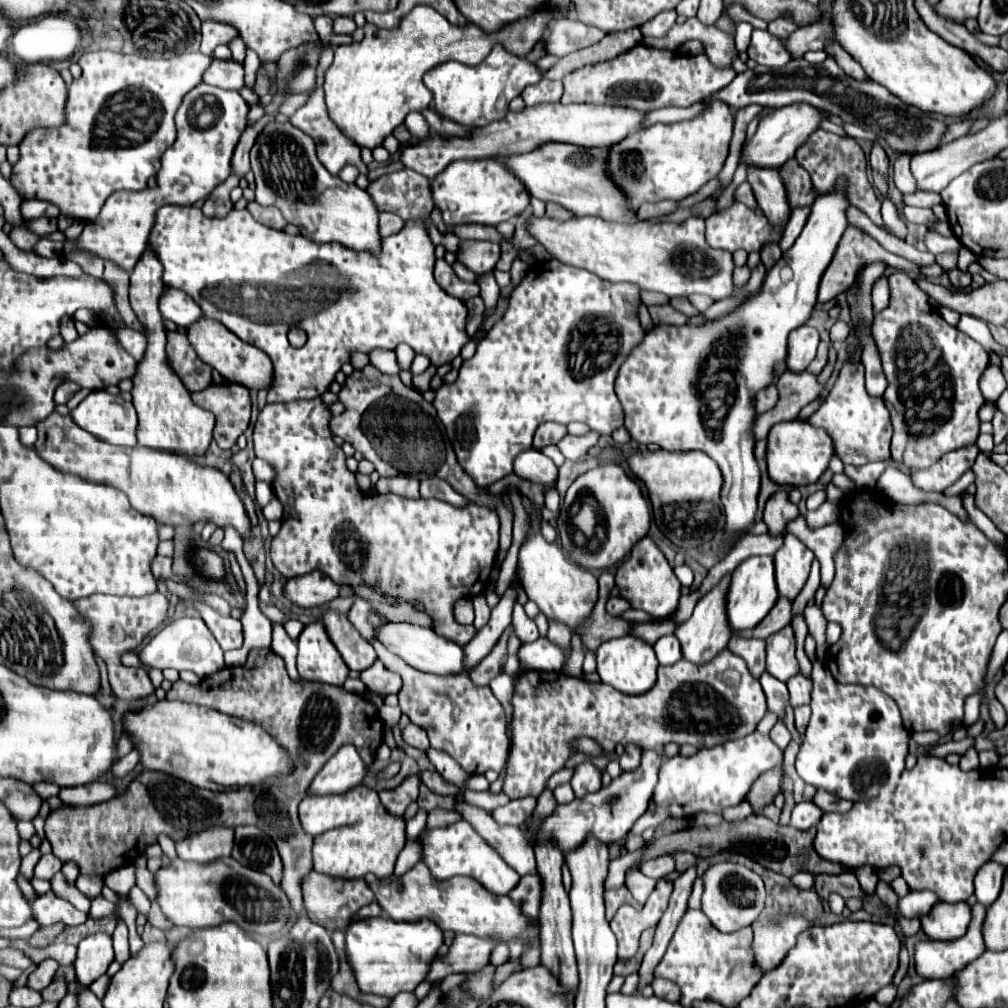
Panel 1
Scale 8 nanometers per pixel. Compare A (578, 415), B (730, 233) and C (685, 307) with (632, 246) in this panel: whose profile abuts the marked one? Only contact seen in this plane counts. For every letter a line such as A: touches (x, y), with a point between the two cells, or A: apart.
A: touches (595, 274)
B: touches (709, 244)
C: touches (679, 296)

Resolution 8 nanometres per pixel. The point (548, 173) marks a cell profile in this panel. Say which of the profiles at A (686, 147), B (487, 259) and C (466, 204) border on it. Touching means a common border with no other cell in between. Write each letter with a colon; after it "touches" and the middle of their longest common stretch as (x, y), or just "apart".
A: touches (626, 199)
B: apart
C: touches (514, 174)

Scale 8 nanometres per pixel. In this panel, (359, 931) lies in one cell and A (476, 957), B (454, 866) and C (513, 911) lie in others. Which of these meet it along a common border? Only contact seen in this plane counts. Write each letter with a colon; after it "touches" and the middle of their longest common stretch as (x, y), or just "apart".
A: touches (429, 966)
B: apart
C: touches (414, 921)

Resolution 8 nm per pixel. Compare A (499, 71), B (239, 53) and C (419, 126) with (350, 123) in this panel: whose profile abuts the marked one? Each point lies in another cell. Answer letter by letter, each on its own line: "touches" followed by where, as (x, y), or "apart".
A: touches (468, 64)
B: apart
C: touches (409, 112)

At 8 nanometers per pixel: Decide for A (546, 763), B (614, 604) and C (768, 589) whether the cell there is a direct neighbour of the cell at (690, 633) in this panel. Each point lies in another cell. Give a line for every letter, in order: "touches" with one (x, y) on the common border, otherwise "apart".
A: touches (705, 662)
B: apart
C: touches (725, 604)

